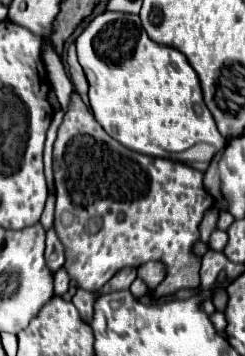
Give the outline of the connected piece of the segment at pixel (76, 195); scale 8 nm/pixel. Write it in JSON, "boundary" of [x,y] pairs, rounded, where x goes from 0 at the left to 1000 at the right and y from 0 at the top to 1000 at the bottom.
{"boundary":[[[314,261],[290,267],[282,312],[265,317],[241,357],[216,413],[216,480],[233,542],[224,604],[298,604],[282,632],[257,632],[233,610],[224,643],[265,688],[265,756],[322,806],[355,817],[404,817],[486,756],[567,750],[600,733],[657,733],[690,756],[673,789],[641,806],[641,834],[812,806],[812,728],[780,711],[780,694],[812,671],[812,626],[829,598],[878,570],[878,559],[829,531],[820,480],[698,447],[616,447],[502,413],[486,396],[453,390],[371,329]]]}

